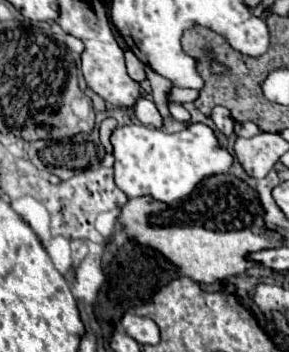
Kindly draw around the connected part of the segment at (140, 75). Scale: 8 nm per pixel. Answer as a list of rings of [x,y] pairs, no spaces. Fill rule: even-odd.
[[[131,50],[125,52],[125,60],[129,60],[129,76],[135,82],[143,82],[145,80],[145,64],[139,62],[139,58],[135,58],[135,54]]]

